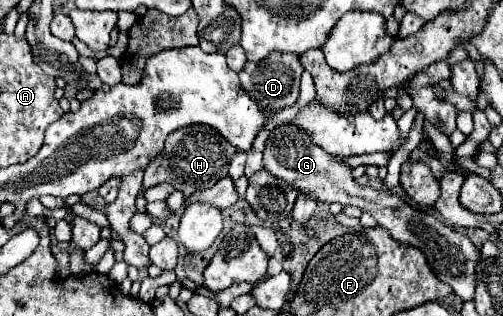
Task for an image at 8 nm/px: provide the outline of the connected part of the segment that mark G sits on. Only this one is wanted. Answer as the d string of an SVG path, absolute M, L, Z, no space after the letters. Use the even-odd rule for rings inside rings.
M279 124L277 128L271 130L263 152L263 166L269 174L281 178L289 186L295 186L307 198L319 202L337 202L341 206L357 206L363 212L371 214L377 220L377 224L387 228L397 242L419 248L425 254L435 276L445 284L449 284L461 300L473 298L475 284L477 284L475 262L479 262L479 252L467 236L459 234L457 230L453 230L433 214L411 206L405 196L399 196L383 188L359 186L351 174L353 168L347 162L343 162L341 156L333 156L325 152L321 146L317 146L311 140L311 136L299 126Z

